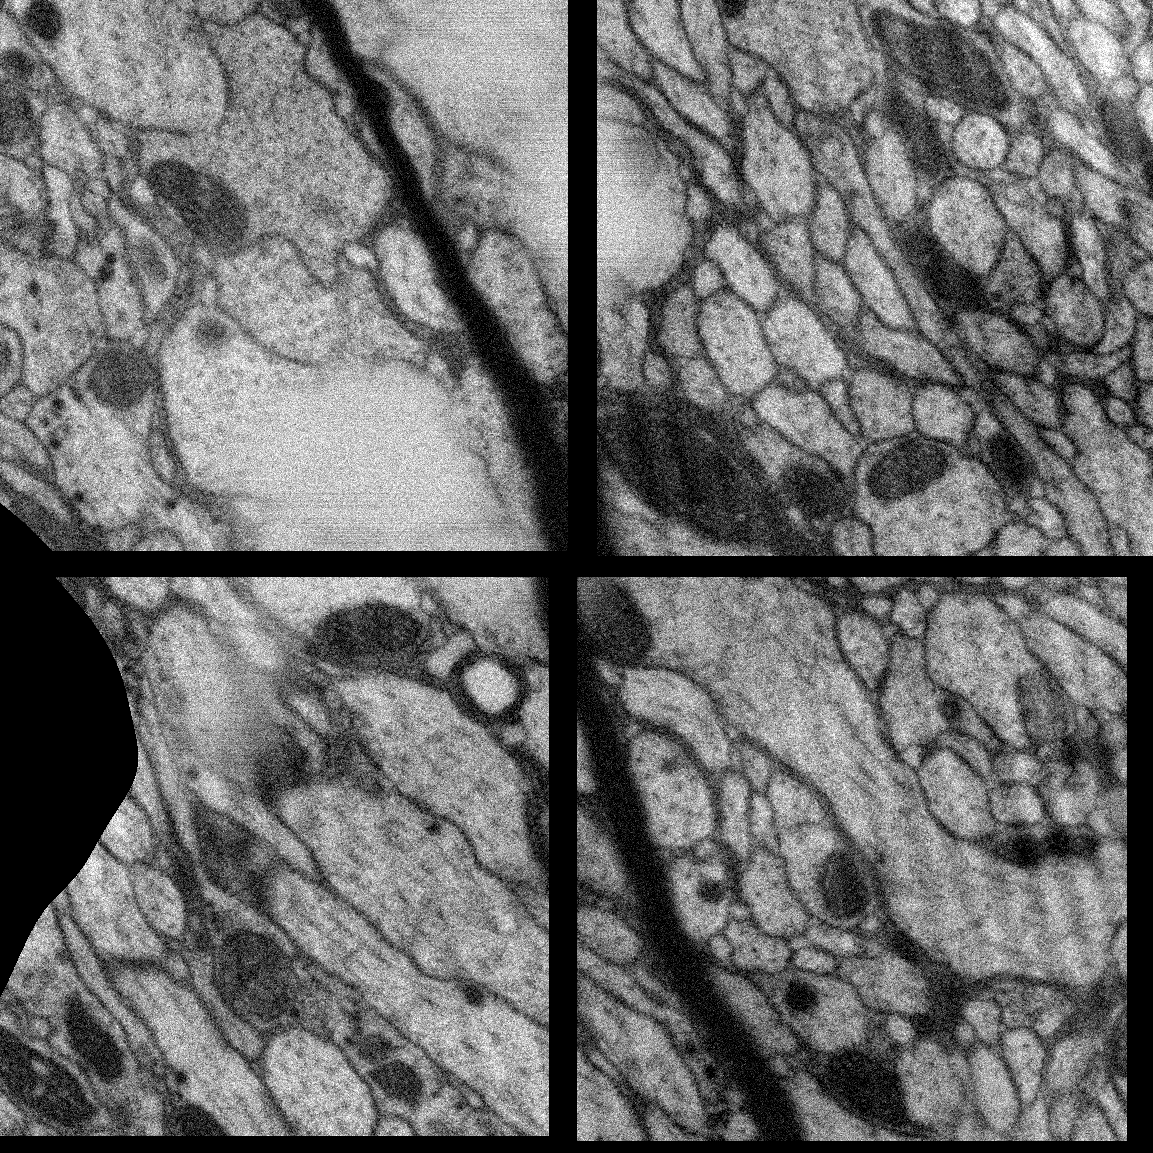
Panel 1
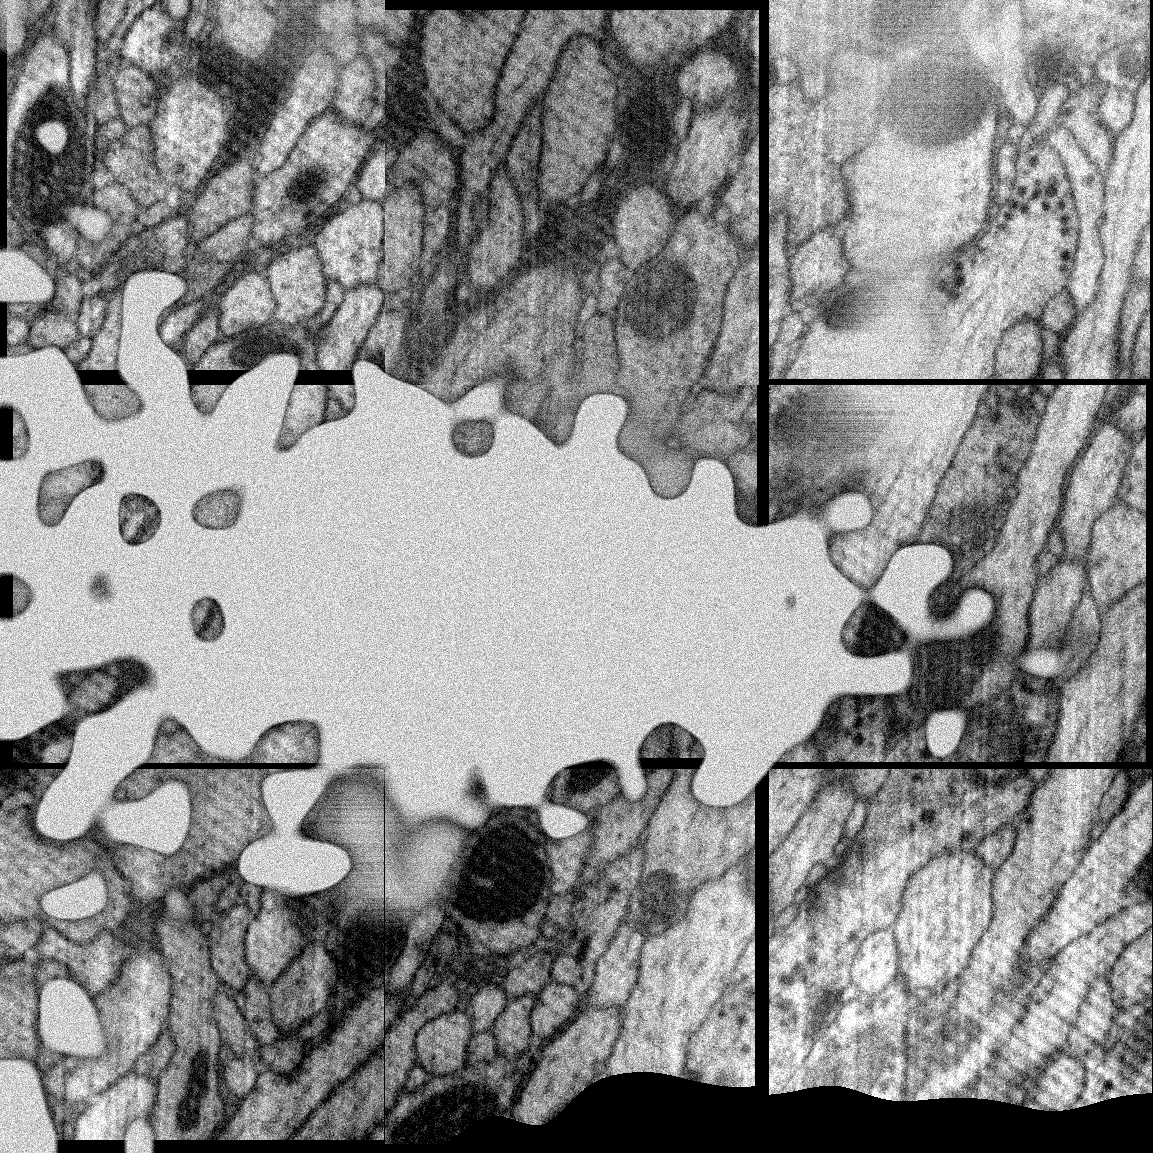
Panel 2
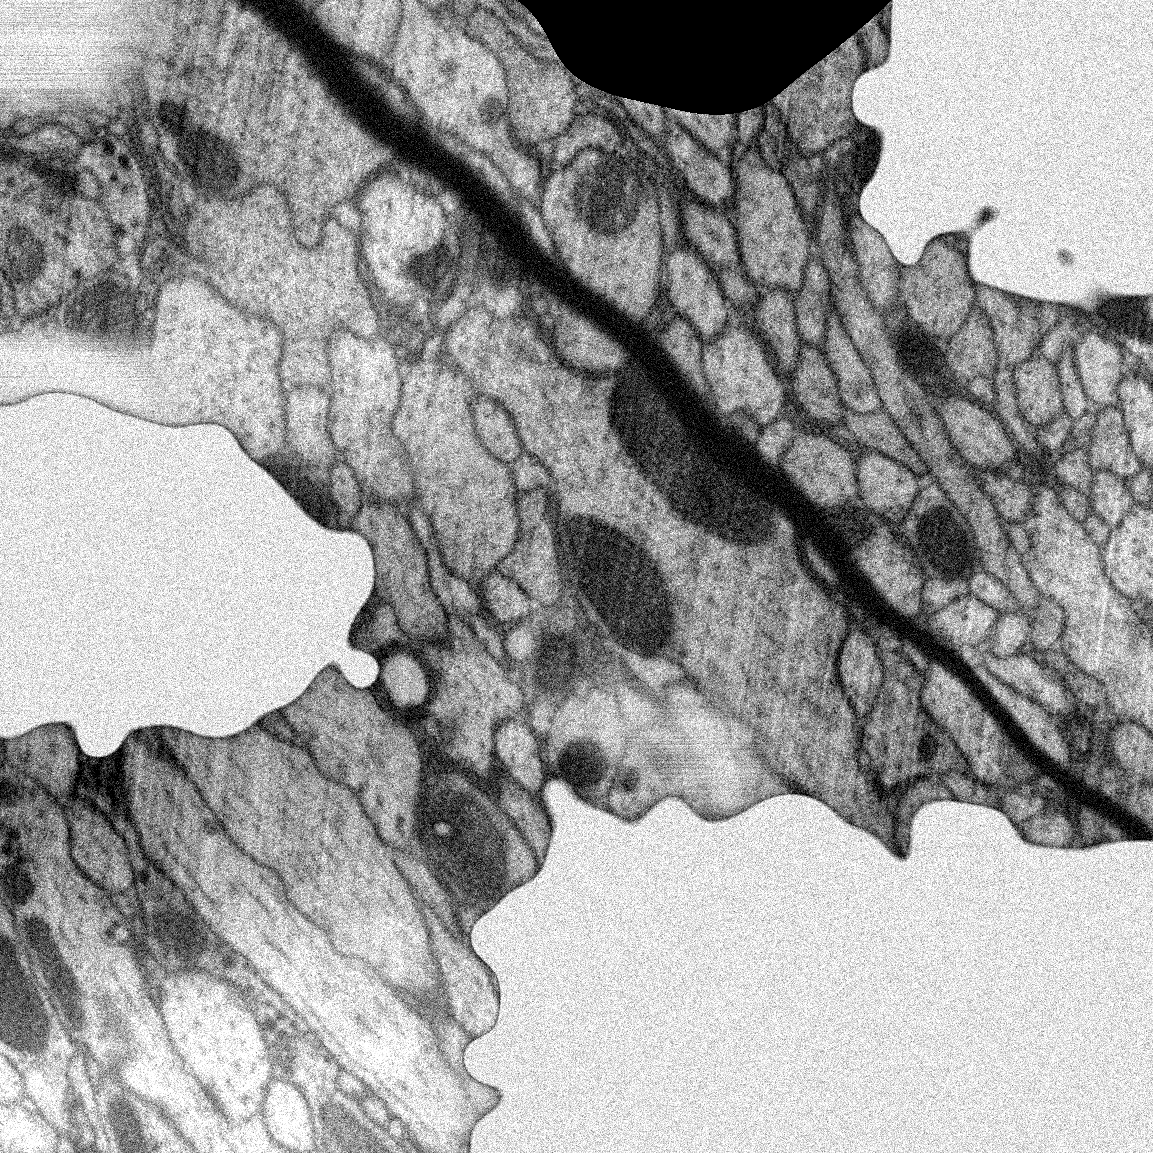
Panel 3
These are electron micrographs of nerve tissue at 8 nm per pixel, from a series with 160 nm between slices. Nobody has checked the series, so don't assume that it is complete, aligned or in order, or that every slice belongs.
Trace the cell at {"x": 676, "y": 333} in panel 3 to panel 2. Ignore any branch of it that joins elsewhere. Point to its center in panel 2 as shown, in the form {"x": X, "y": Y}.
{"x": 396, "y": 240}

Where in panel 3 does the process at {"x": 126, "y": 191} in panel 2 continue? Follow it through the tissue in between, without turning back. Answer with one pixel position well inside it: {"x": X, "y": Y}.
{"x": 1036, "y": 383}

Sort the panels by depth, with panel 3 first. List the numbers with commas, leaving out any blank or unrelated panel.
3, 1, 2

